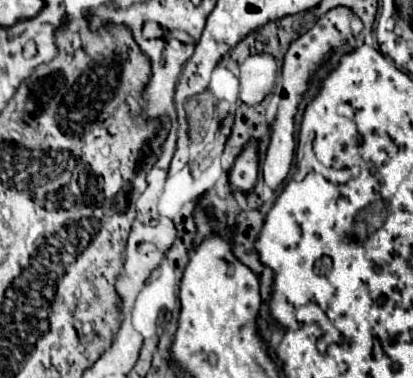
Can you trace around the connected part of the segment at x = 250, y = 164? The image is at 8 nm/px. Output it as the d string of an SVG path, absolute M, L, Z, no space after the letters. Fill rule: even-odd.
M250 140L236 156L232 168L228 170L228 184L234 194L246 196L254 190L258 180L258 154L258 140Z

